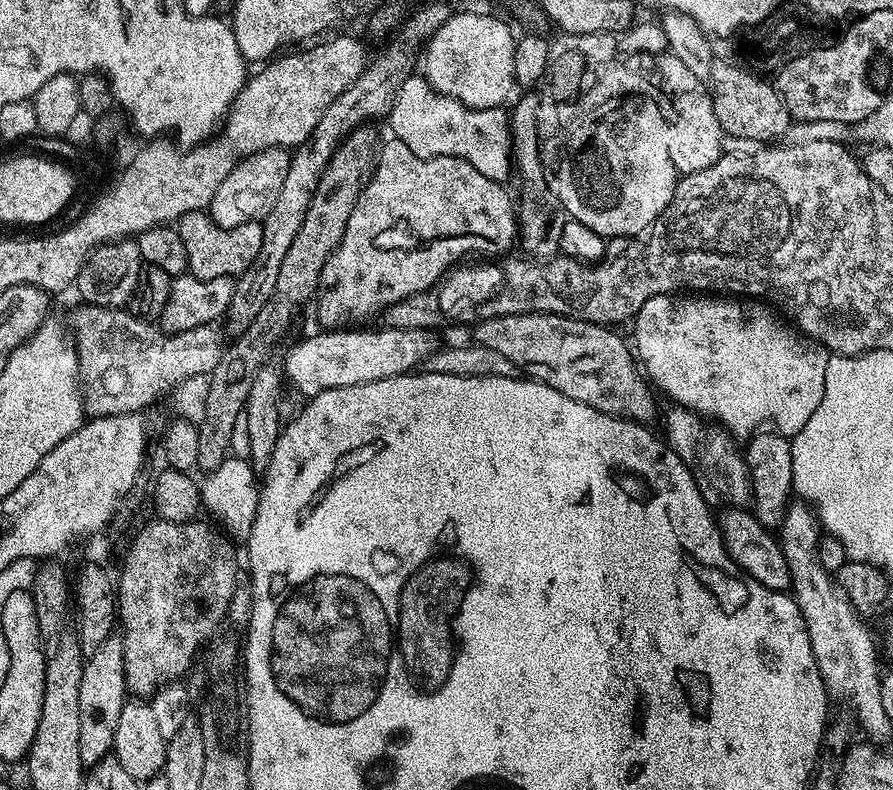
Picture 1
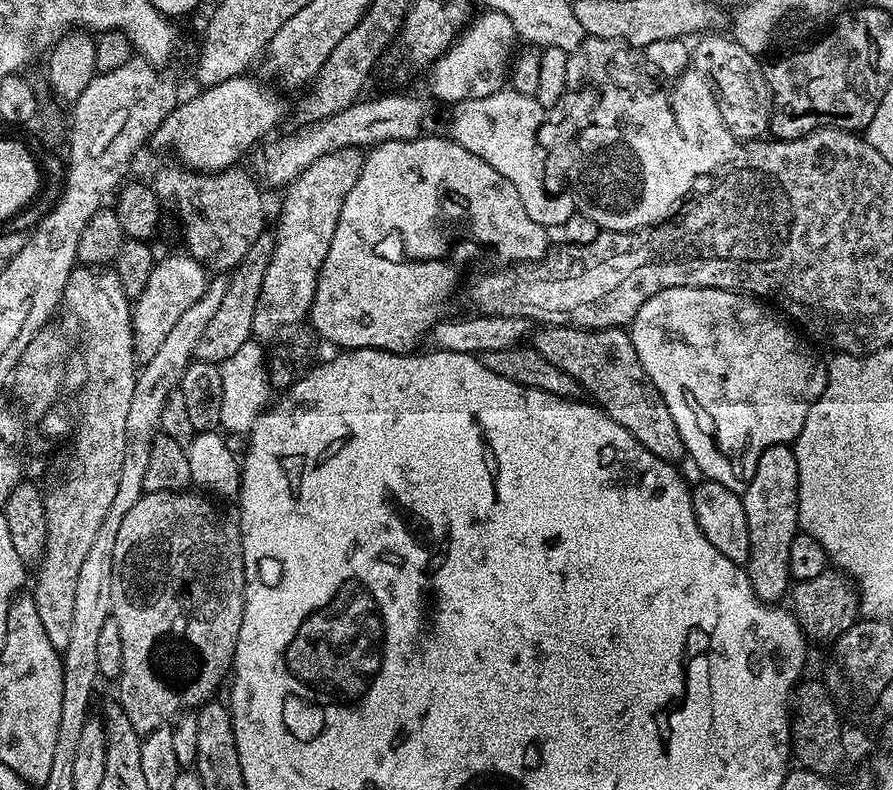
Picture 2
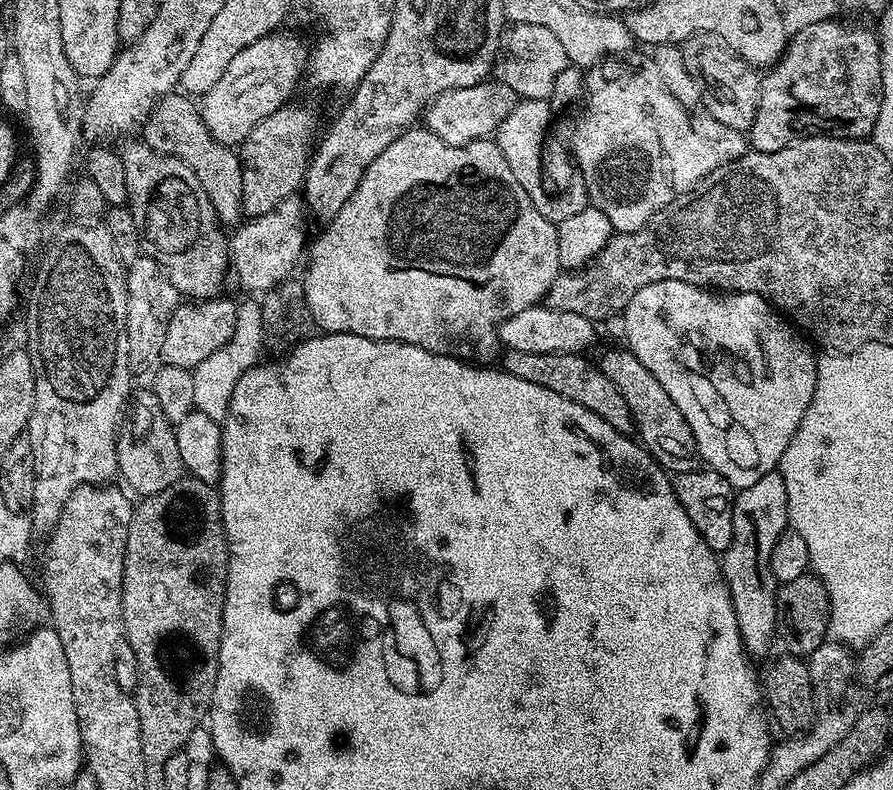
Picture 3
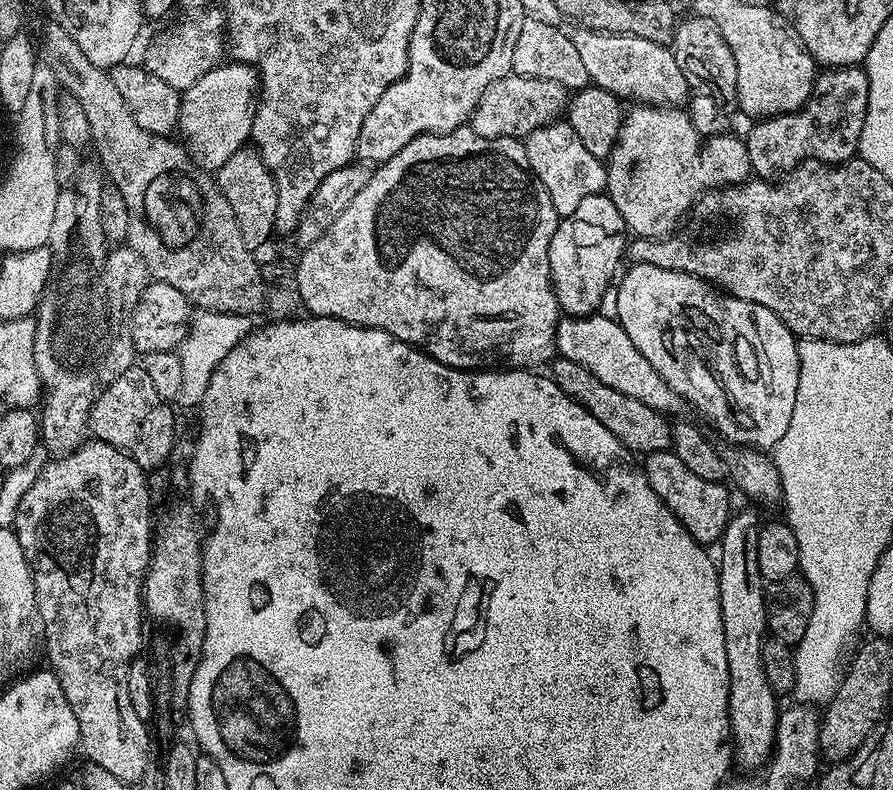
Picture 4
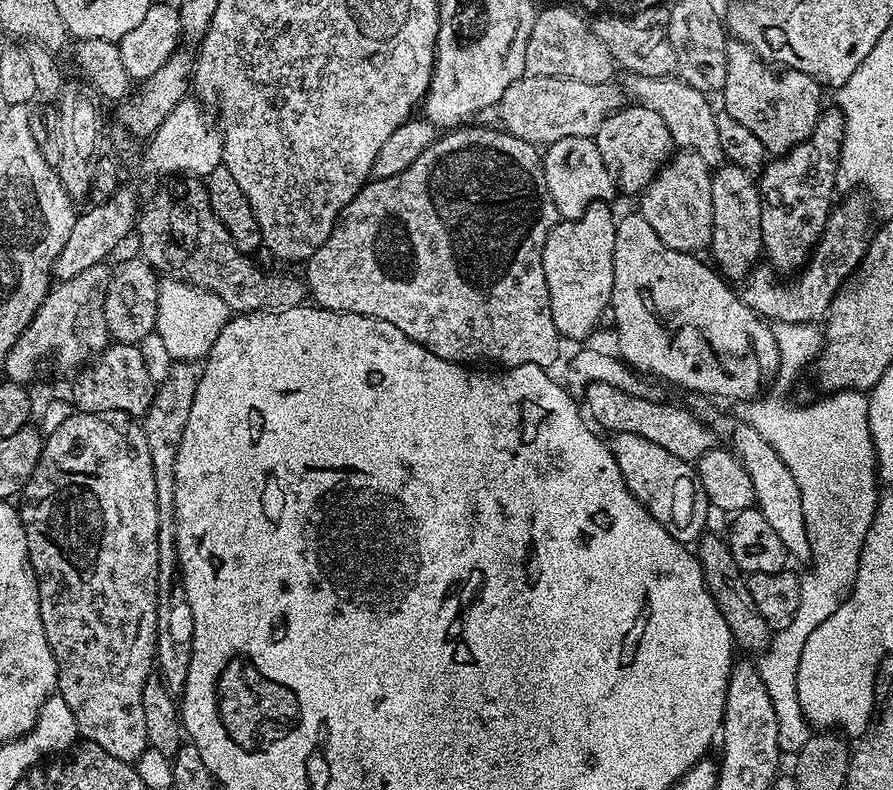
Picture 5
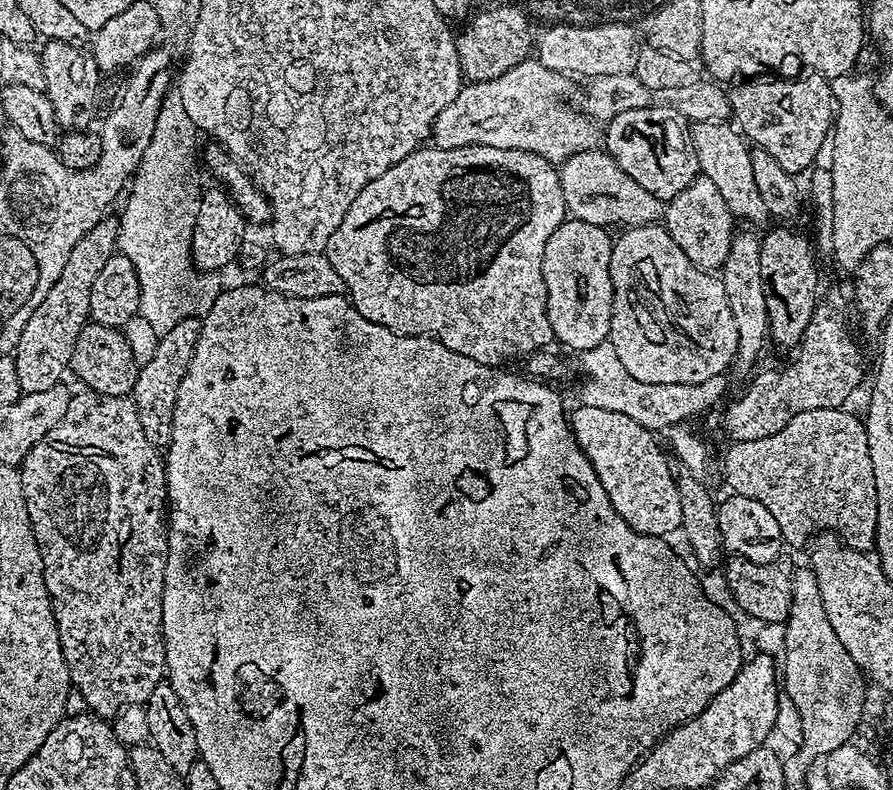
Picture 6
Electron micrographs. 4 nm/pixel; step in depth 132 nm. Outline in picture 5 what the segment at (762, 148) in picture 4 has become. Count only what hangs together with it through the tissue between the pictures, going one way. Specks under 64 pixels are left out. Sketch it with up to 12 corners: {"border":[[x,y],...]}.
{"border":[[844,115],[759,173],[763,255],[807,264],[837,199]]}

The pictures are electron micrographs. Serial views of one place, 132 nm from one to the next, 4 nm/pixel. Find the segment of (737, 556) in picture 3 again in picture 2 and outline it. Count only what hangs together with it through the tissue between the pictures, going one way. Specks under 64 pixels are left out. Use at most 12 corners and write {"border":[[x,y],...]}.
{"border":[[770,446],[742,499],[746,565],[760,600],[790,588],[798,462]]}

